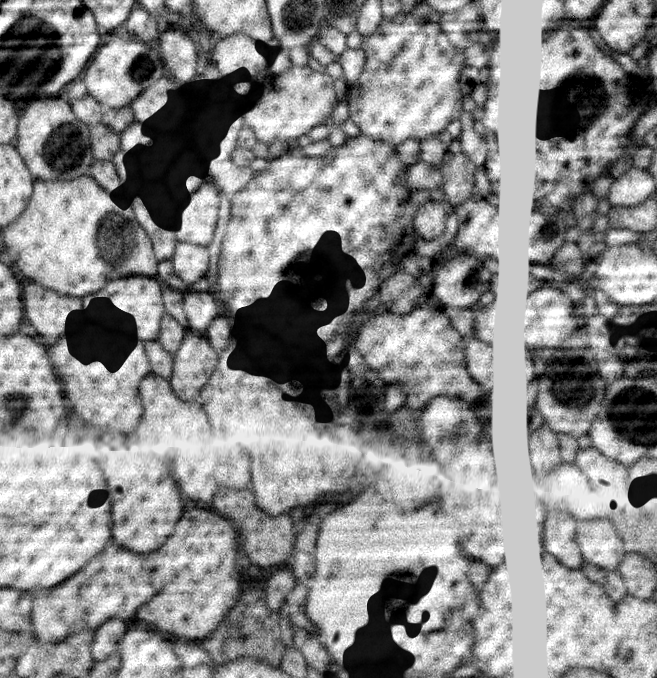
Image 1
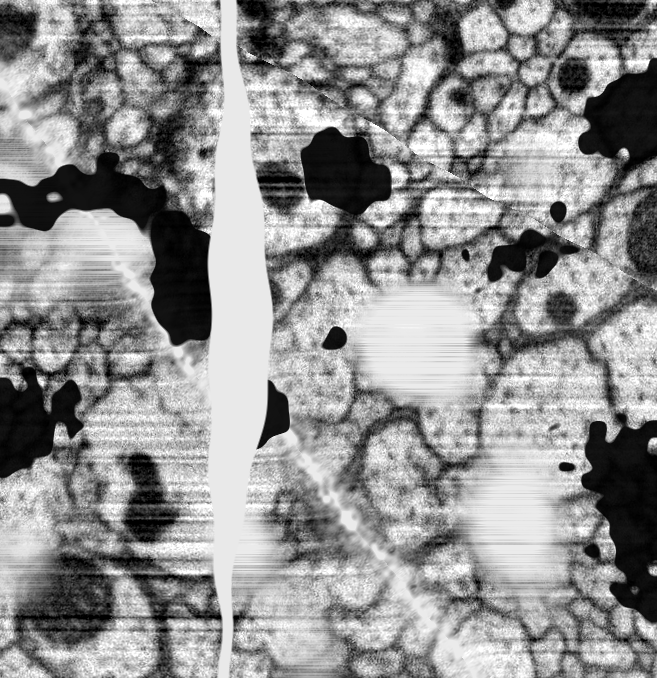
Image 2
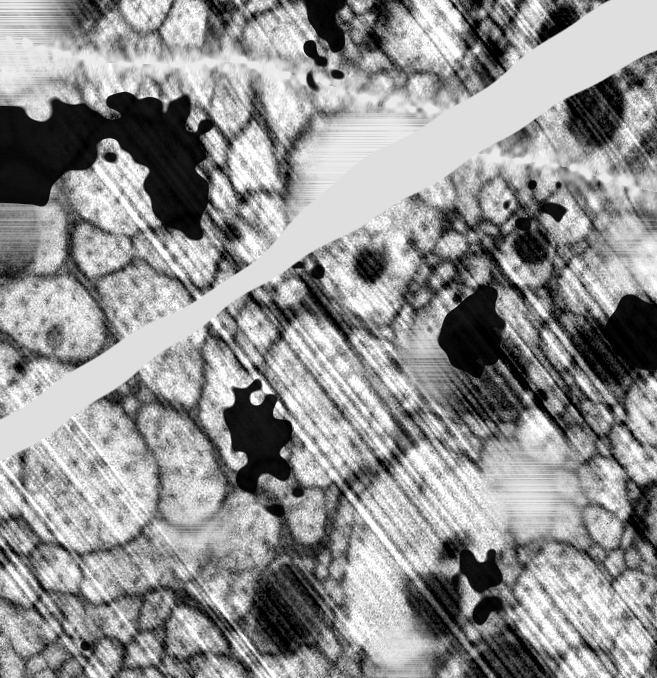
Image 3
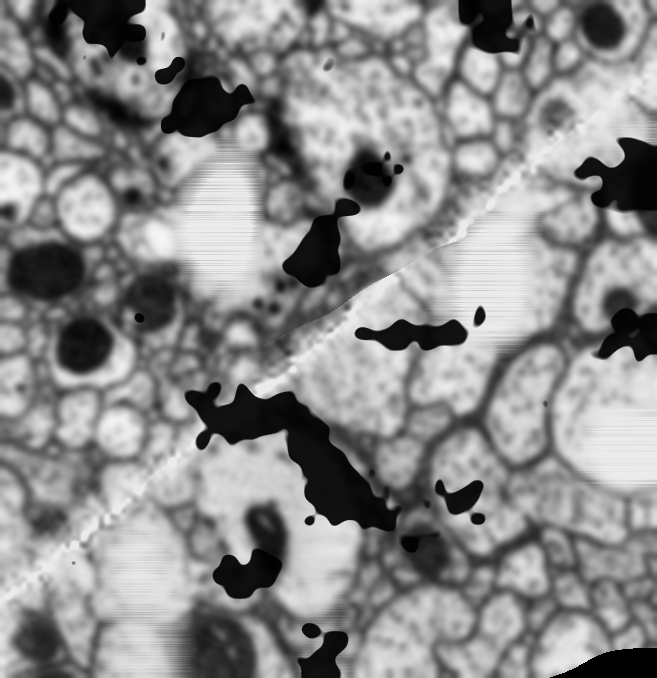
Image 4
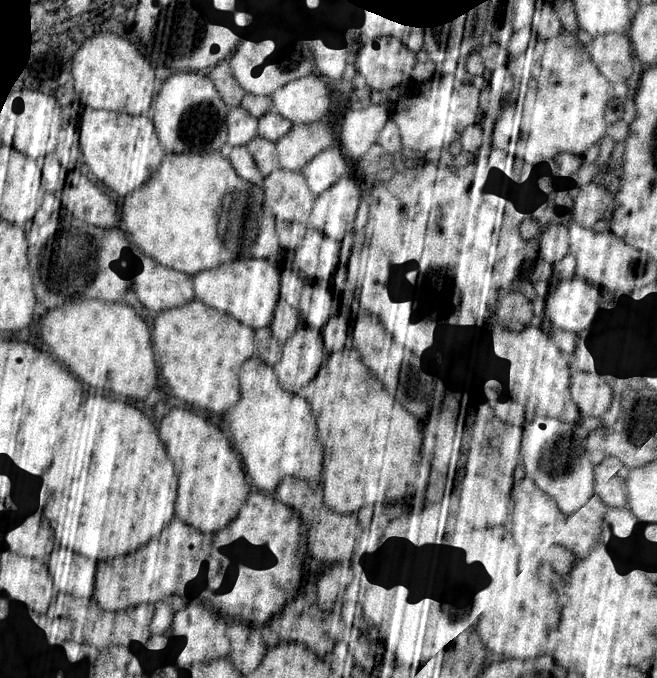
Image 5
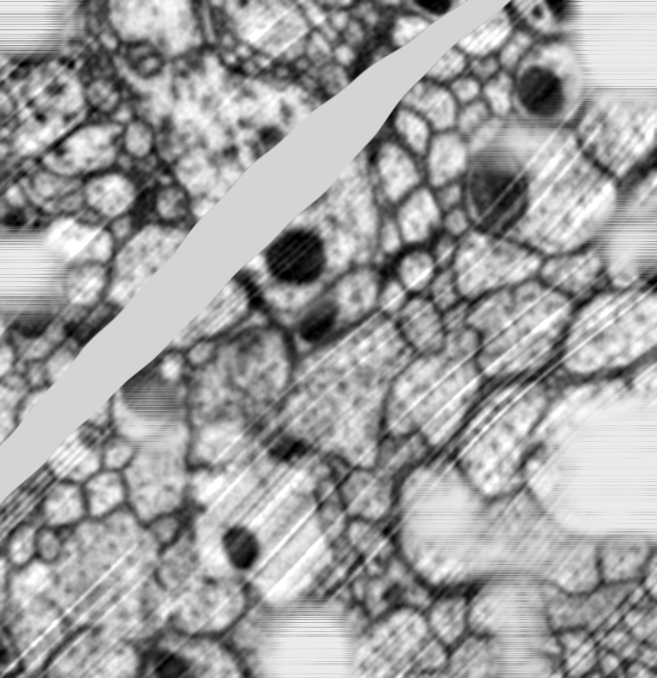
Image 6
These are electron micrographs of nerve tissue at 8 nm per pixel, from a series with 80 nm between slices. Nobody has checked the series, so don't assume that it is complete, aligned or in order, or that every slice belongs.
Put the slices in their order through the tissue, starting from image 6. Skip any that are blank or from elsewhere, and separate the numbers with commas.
6, 5, 1, 4, 2, 3

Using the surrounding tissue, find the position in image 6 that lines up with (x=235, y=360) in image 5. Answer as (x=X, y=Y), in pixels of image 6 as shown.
(x=482, y=334)

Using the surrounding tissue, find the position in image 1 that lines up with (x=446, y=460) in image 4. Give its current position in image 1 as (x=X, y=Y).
(x=221, y=545)

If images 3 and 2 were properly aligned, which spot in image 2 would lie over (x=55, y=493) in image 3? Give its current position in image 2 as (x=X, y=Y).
(x=574, y=444)

